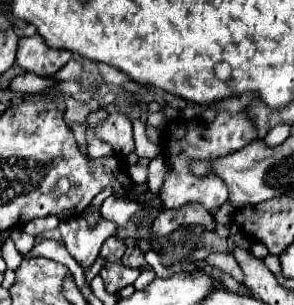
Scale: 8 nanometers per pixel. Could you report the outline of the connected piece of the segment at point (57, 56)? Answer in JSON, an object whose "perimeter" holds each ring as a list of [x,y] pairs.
{"perimeter":[[[34,34],[30,38],[20,38],[16,60],[26,72],[46,76],[46,74],[54,74],[62,66],[66,66],[72,60],[72,52],[52,50],[46,46],[46,42],[40,34]]]}

